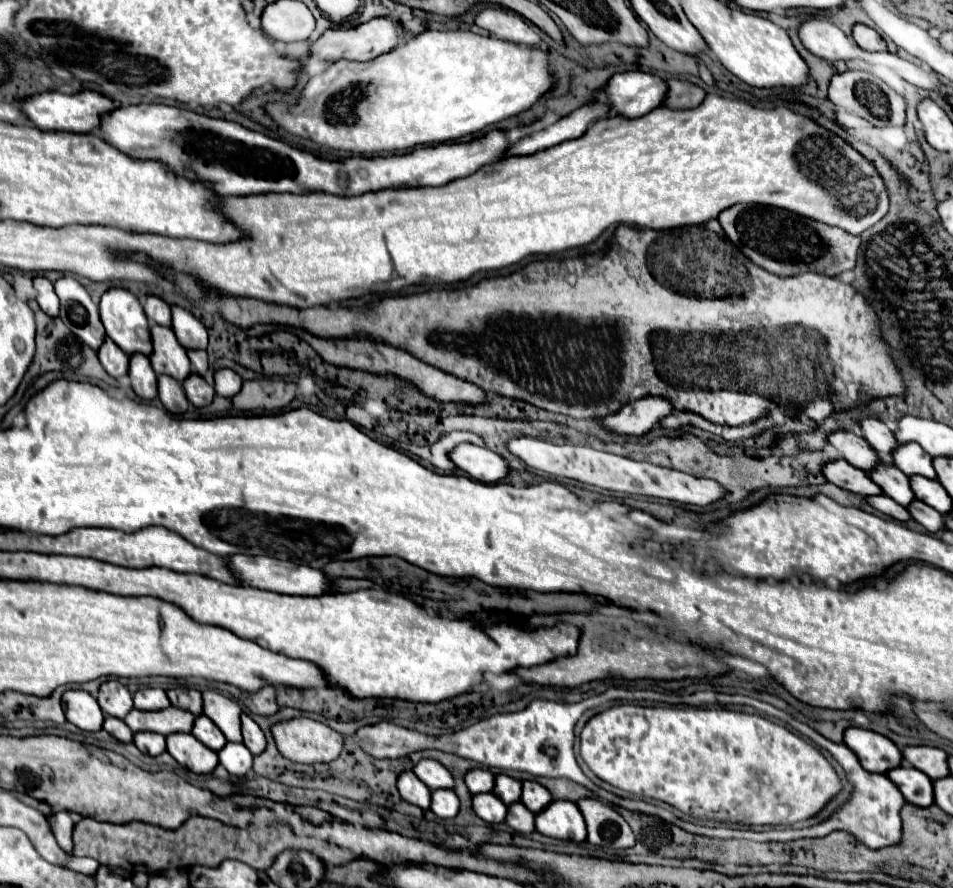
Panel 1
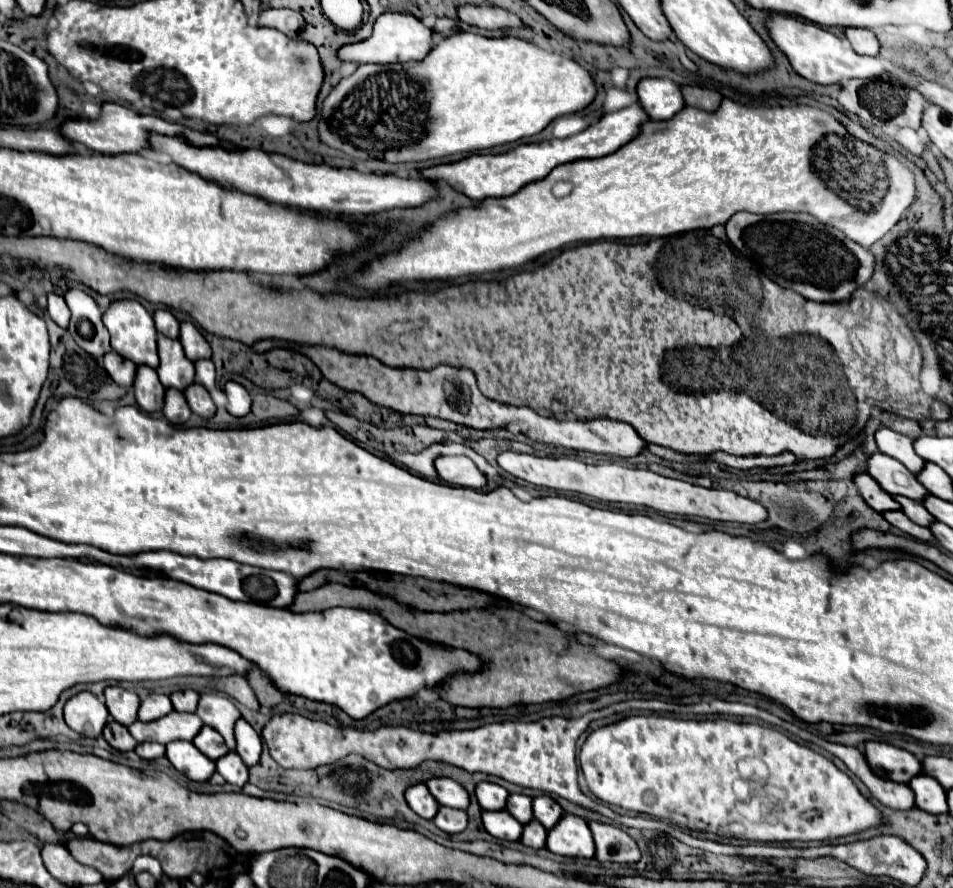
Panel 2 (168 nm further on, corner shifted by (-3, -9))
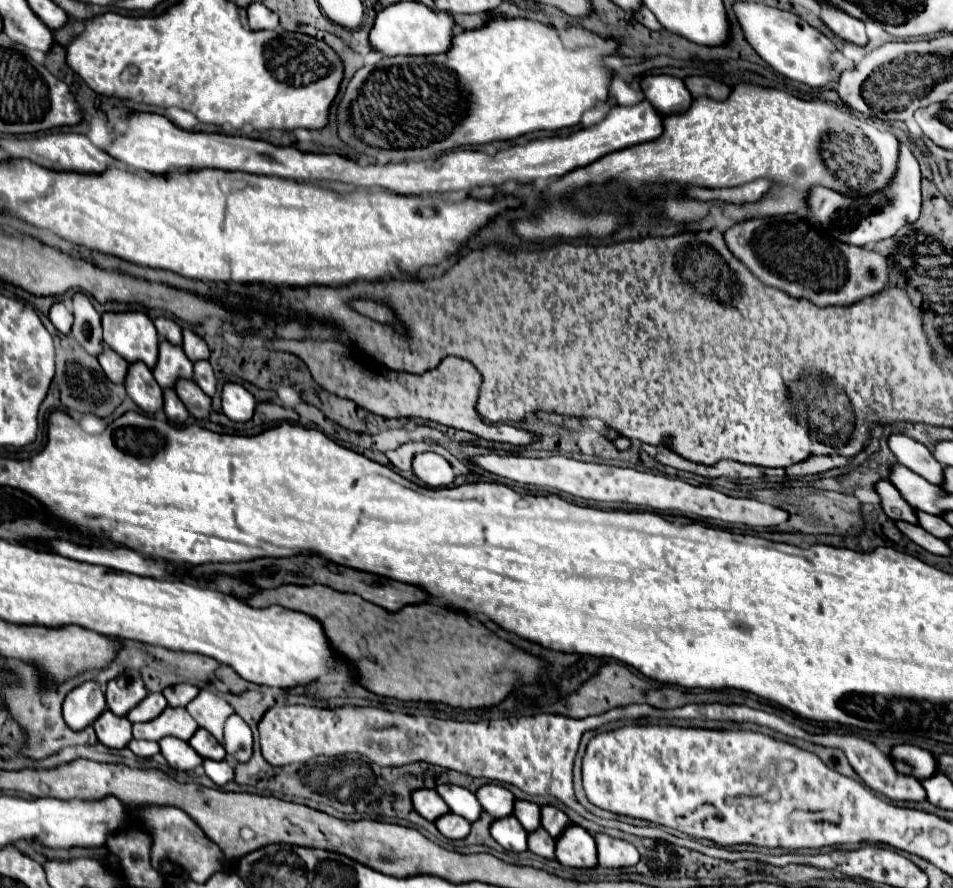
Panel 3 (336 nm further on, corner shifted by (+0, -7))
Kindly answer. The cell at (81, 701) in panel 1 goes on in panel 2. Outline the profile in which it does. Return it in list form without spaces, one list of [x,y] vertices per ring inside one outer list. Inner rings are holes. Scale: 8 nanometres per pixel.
[[[79,692],[65,704],[67,726],[87,738],[97,738],[103,732],[107,718],[109,712],[105,704],[91,692]]]

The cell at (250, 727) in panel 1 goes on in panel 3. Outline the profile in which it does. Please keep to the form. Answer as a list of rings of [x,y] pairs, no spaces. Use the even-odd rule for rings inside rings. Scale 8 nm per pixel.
[[[232,714],[226,720],[222,746],[228,754],[228,758],[232,758],[236,762],[246,762],[252,756],[252,730],[238,714]]]

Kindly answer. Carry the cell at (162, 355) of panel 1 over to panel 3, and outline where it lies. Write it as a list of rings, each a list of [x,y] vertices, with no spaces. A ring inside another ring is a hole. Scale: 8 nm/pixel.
[[[160,342],[158,364],[152,368],[152,374],[160,388],[174,388],[176,380],[192,378],[192,362],[184,356],[182,346]]]

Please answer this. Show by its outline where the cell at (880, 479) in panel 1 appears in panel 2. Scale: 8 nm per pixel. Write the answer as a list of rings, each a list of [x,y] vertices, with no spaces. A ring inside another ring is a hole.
[[[895,496],[895,500],[901,504],[901,510],[903,510],[915,524],[919,524],[919,526],[929,526],[929,524],[935,520],[935,518],[923,508],[921,502],[911,502],[911,500],[899,498],[899,496]]]

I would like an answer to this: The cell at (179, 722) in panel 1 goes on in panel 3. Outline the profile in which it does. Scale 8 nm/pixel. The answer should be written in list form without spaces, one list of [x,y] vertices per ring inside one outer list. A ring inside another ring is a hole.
[[[164,708],[164,712],[150,722],[134,724],[134,738],[142,740],[162,740],[164,736],[174,736],[180,740],[190,740],[198,730],[196,720],[188,714],[186,708]]]

